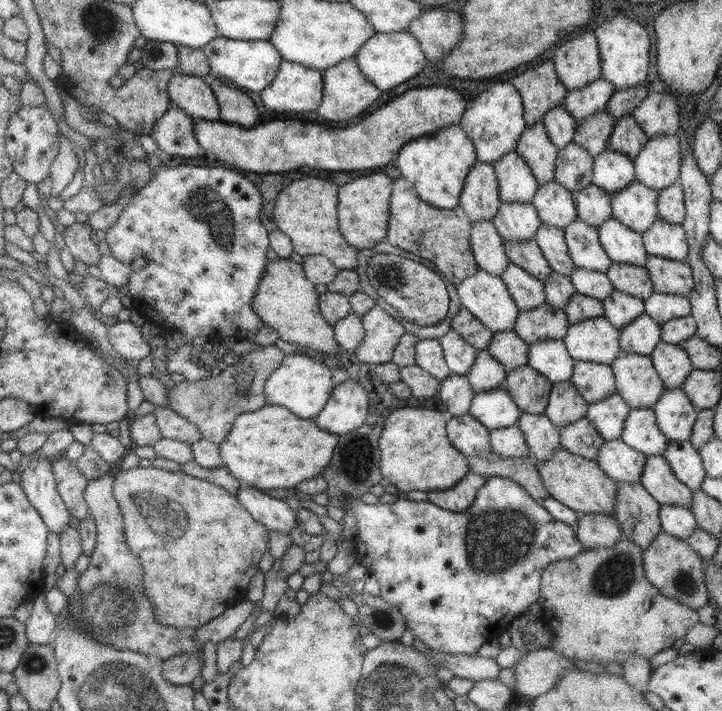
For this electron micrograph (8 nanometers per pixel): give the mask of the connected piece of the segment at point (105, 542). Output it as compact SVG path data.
M115 470L106 472L104 476L90 480L84 490L91 517L97 524L98 541L86 571L78 577L80 593L69 598L69 621L88 637L93 637L102 645L110 645L115 650L132 650L146 657L163 660L184 654L202 659L204 646L197 642L194 629L163 626L155 618L154 605L144 595L144 571L140 557L131 554L126 543L123 514L113 494L115 480Z

